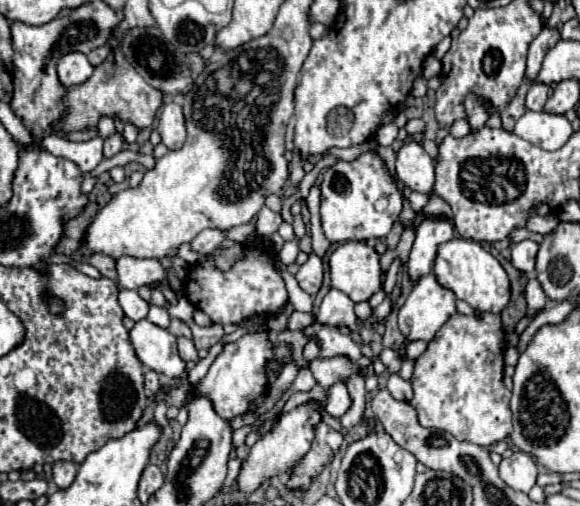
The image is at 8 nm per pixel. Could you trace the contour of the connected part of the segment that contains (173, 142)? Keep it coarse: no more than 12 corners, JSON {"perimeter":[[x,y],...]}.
{"perimeter":[[166,103],[158,133],[170,151],[186,141],[182,107]]}

